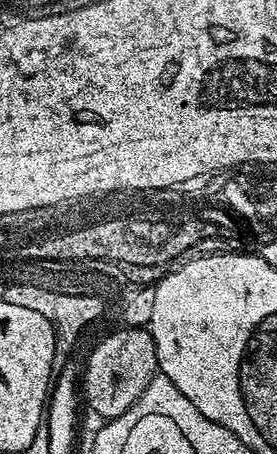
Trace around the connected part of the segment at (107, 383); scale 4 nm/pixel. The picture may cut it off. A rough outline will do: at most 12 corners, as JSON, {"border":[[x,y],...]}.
{"border":[[119,327],[90,352],[80,392],[115,420],[159,375],[152,334]]}

